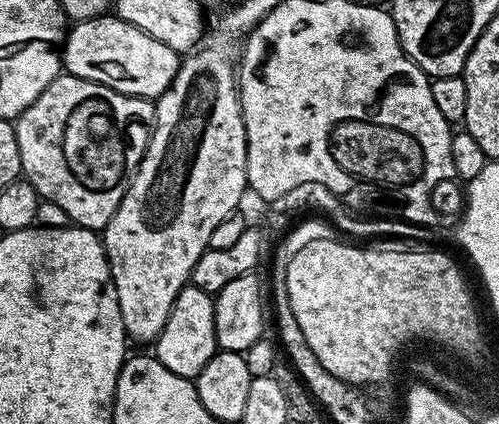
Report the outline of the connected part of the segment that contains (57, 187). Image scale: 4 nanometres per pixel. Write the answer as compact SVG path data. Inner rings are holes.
M58 75L53 82L16 118L17 146L24 180L35 187L38 198L59 203L74 226L104 230L113 218L123 195L149 146L150 126L155 121L155 105L150 98L123 95L106 85L82 77Z

